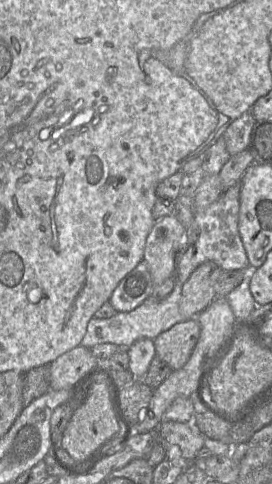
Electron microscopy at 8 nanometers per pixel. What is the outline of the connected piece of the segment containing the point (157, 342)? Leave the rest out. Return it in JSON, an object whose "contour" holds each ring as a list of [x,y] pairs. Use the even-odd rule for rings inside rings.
{"contour":[[[187,319],[173,325],[153,339],[156,357],[173,371],[181,369],[189,360],[200,331],[197,319]]]}

